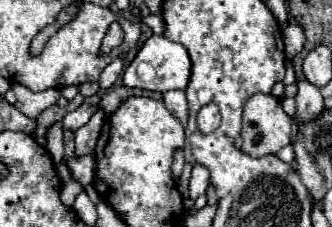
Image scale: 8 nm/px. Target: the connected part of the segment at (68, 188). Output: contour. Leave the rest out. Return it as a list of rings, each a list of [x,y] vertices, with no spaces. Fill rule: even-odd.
[[[71,180],[71,182],[69,182],[69,184],[65,184],[65,186],[63,186],[63,190],[61,190],[61,202],[63,202],[65,206],[73,206],[75,196],[77,196],[81,190],[83,190],[83,186],[81,186],[79,182]]]

